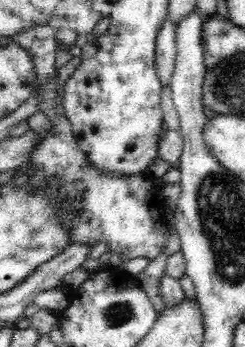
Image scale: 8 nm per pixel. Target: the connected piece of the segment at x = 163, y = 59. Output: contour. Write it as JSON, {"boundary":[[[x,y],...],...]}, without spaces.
{"boundary":[[[167,18],[157,36],[155,68],[162,86],[169,86],[177,58],[176,28]]]}

